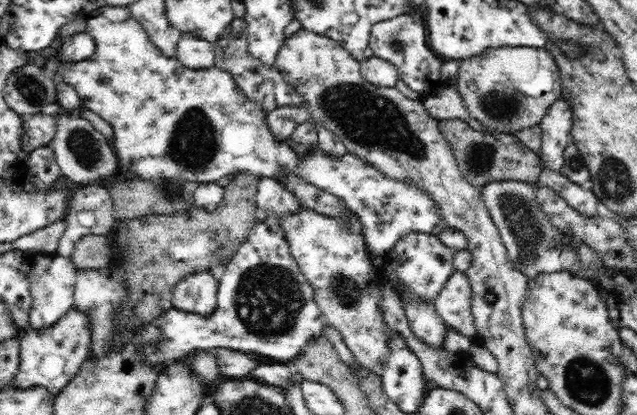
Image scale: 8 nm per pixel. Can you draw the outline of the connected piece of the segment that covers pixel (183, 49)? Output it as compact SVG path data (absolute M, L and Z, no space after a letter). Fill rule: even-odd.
M182 32L181 40L177 44L176 58L191 69L210 68L215 64L213 43Z

